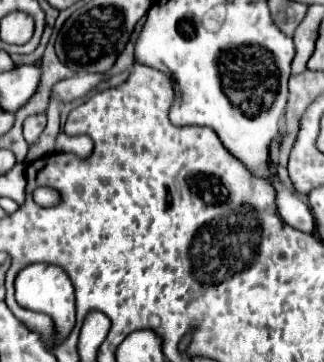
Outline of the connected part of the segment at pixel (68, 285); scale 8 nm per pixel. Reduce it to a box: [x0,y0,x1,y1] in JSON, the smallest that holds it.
[16,263,76,338]

